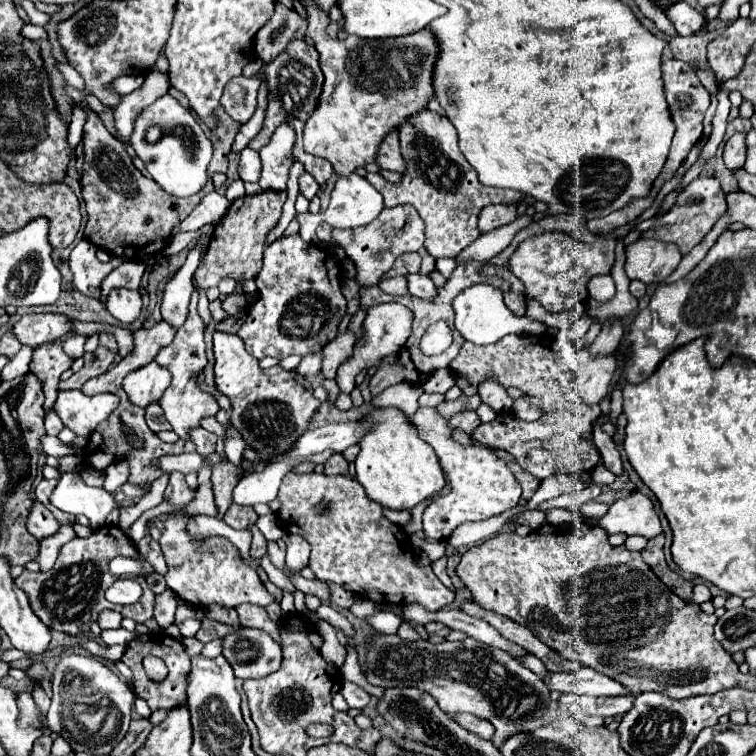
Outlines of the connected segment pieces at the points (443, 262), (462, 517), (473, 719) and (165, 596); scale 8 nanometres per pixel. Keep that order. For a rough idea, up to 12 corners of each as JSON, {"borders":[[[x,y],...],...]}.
{"borders":[[[442,257],[436,267],[444,277],[456,269],[456,257]],[[436,409],[410,419],[452,491],[424,511],[426,539],[518,505],[522,489],[490,449],[456,445]],[[458,713],[460,725],[466,725],[484,739],[492,739],[494,725],[486,719]],[[164,591],[156,595],[154,619],[166,629],[174,623],[176,599]]]}

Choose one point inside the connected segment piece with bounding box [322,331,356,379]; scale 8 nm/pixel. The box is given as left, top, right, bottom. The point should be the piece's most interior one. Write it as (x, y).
(336, 352)

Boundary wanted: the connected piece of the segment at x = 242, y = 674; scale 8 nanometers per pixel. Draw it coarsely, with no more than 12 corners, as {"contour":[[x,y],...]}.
{"contour":[[262,629],[222,637],[222,655],[240,679],[280,667],[280,645]]}

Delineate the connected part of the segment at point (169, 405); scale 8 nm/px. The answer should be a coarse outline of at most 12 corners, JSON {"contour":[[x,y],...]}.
{"contour":[[198,293],[174,341],[154,359],[172,373],[160,405],[172,431],[190,441],[220,411],[198,387],[206,369]]}

